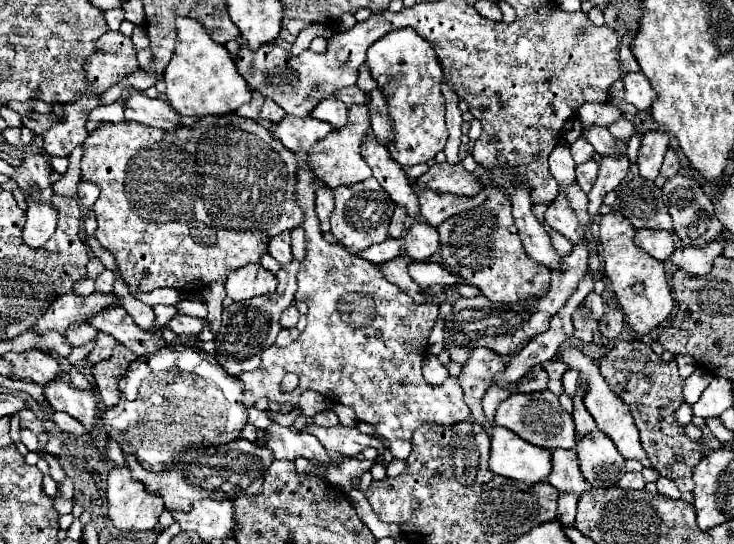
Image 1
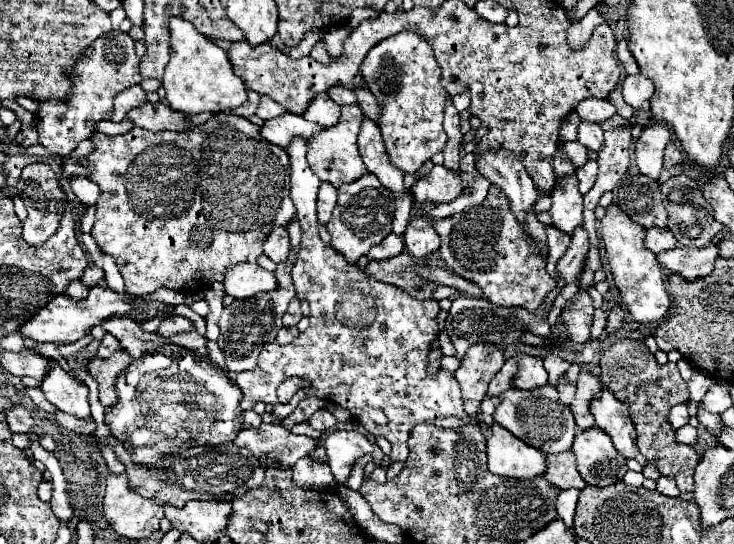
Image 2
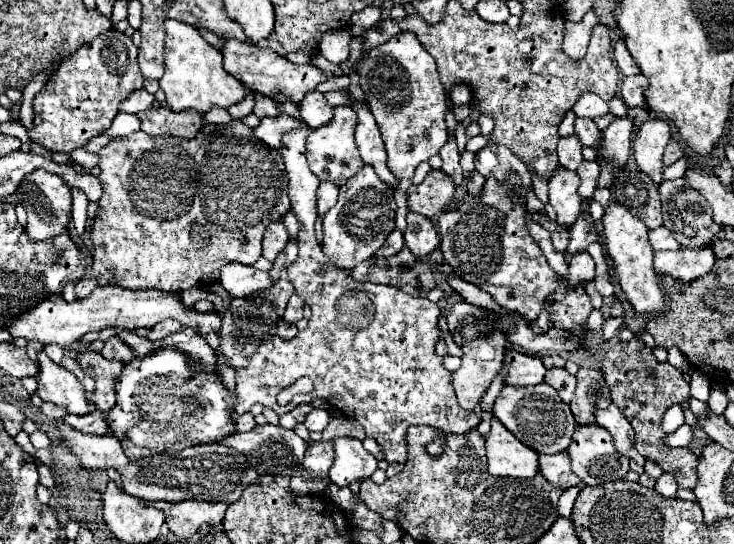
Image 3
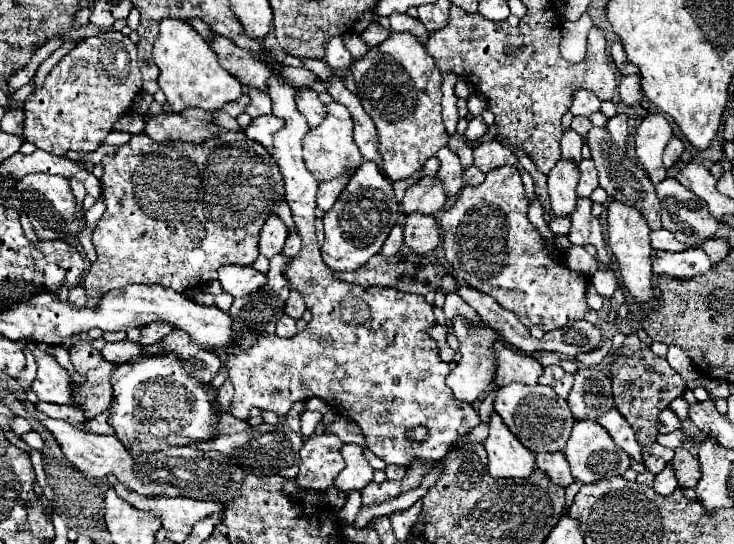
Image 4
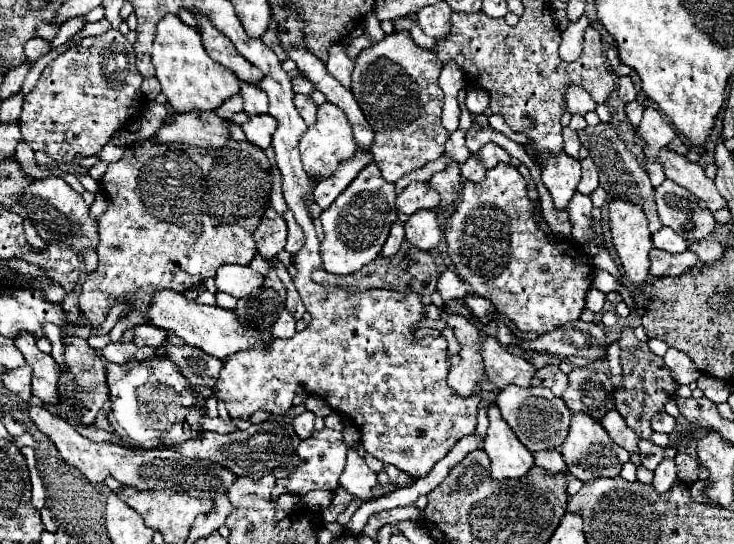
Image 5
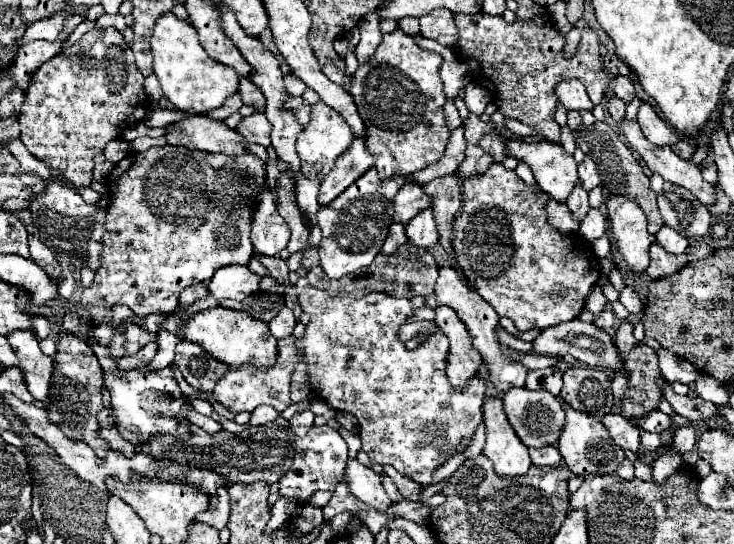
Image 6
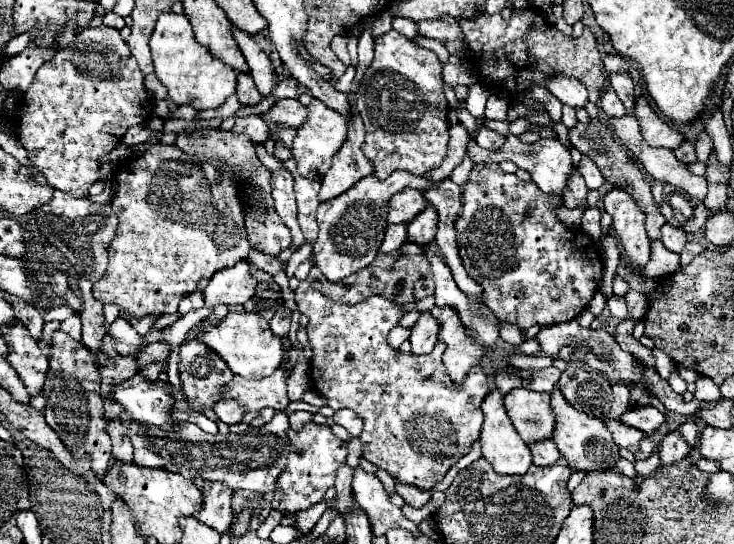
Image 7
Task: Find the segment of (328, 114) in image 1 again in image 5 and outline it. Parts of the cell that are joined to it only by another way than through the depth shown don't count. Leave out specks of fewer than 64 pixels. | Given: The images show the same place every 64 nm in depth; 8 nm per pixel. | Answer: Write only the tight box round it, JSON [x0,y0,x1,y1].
[294,94,318,126]

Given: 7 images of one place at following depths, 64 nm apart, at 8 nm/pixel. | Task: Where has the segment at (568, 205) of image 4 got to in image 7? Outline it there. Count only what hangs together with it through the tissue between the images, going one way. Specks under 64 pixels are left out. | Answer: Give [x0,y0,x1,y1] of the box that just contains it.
[468,134,574,194]

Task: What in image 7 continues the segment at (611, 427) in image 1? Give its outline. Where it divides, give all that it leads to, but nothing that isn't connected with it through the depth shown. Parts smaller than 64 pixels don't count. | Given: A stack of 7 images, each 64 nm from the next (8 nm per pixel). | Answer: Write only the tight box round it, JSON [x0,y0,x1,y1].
[604,418,644,452]

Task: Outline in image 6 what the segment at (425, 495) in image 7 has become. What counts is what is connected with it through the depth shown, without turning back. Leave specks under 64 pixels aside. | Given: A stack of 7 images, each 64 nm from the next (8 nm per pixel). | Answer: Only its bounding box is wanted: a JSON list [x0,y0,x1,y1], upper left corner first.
[384,466,420,502]

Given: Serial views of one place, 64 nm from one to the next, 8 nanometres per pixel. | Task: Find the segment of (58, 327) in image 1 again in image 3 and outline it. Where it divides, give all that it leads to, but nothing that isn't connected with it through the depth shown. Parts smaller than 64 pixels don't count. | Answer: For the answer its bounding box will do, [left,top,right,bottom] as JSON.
[6,286,222,346]

